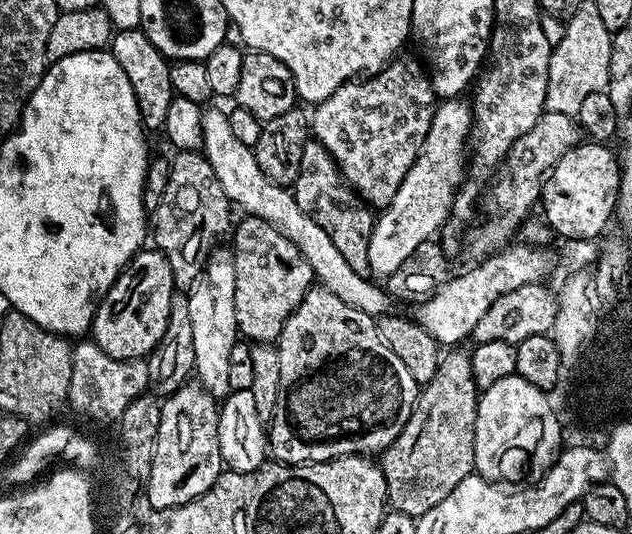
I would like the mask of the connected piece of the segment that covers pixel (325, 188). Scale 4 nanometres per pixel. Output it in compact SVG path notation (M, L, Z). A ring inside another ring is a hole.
M316 140L304 144L304 156L300 156L300 172L292 187L296 204L332 236L332 244L340 251L340 256L352 264L353 270L363 276L369 275L369 242L374 227L375 211L367 203L359 200L354 191L347 188L333 156Z

